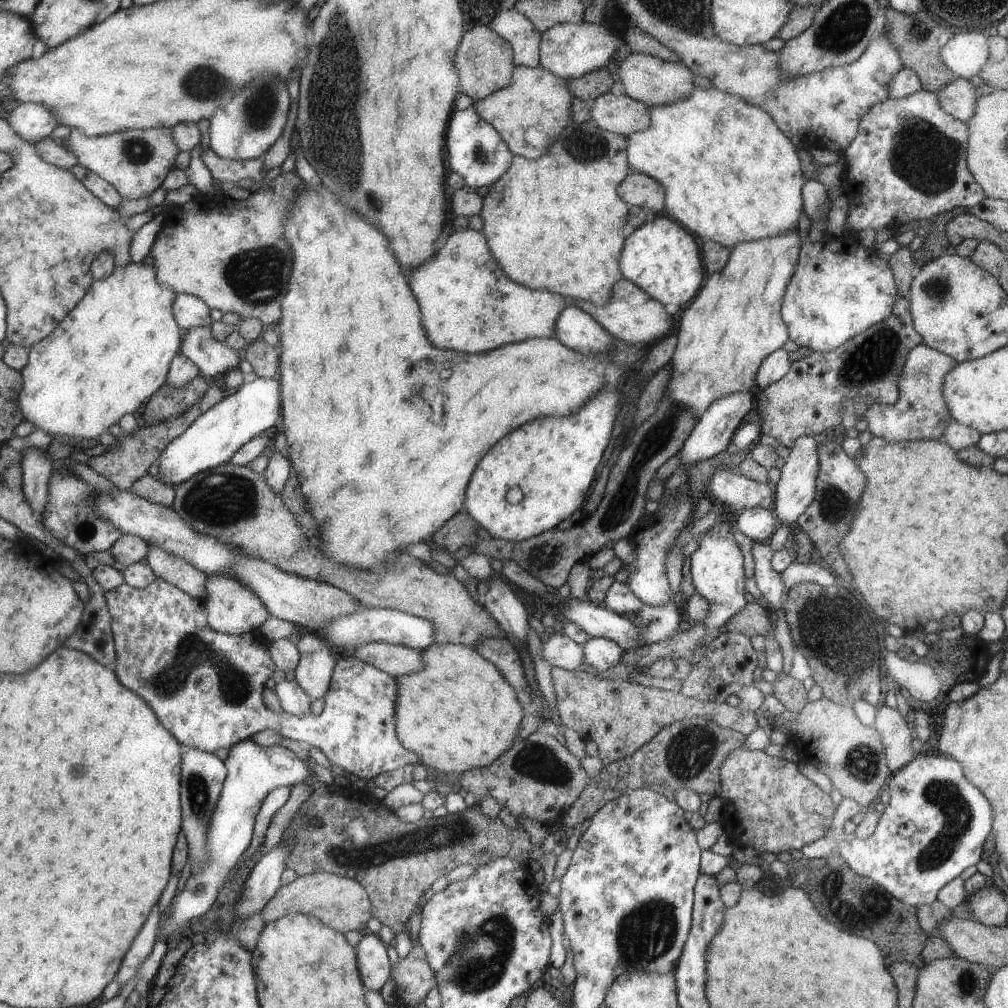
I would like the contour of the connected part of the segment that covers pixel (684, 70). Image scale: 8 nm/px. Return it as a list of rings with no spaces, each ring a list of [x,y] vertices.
[[[632,51],[626,54],[626,58],[618,61],[620,62],[618,74],[621,80],[619,90],[647,106],[679,103],[688,99],[696,88],[692,83],[694,73],[682,62],[665,61]]]

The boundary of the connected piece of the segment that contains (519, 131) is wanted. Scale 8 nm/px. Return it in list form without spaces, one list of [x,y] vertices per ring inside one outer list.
[[[520,65],[513,72],[513,78],[507,87],[475,102],[474,106],[479,115],[501,134],[514,155],[532,160],[539,159],[547,151],[546,146],[550,144],[550,140],[544,140],[544,144],[538,146],[529,144],[526,132],[530,128],[536,128],[540,134],[556,139],[572,120],[573,98],[563,77],[556,76],[541,65]]]

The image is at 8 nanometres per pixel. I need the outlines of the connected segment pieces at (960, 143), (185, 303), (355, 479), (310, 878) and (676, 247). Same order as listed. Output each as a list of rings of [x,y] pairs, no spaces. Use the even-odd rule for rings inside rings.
[[[922,88],[914,94],[875,104],[859,124],[859,134],[851,146],[841,153],[846,157],[848,167],[846,180],[850,180],[854,192],[860,194],[848,196],[850,204],[845,222],[851,233],[855,235],[866,229],[877,232],[894,222],[906,224],[913,220],[928,220],[958,208],[968,210],[984,202],[986,193],[967,164],[968,140],[969,126],[946,112],[935,92]]]
[[[188,293],[177,294],[173,303],[173,315],[186,331],[196,327],[212,326],[214,322],[209,316],[210,309],[205,300]]]
[[[305,184],[305,192],[296,201],[292,201],[292,208],[289,209],[290,212],[284,222],[285,236],[287,236],[289,244],[292,242],[291,248],[294,248],[296,252],[293,252],[293,270],[290,280],[288,280],[288,286],[292,284],[292,288],[288,288],[288,300],[284,300],[282,318],[279,320],[279,339],[280,342],[282,342],[282,353],[279,358],[278,370],[278,378],[282,388],[282,418],[280,419],[279,427],[280,431],[285,434],[287,443],[289,444],[288,458],[292,461],[292,468],[297,474],[305,507],[316,519],[317,526],[321,531],[321,535],[318,536],[324,541],[324,548],[322,548],[321,551],[325,555],[327,554],[327,557],[331,558],[336,563],[346,565],[347,567],[350,566],[360,571],[378,571],[379,573],[383,573],[398,556],[404,554],[404,548],[406,548],[406,546],[430,539],[439,528],[442,528],[442,526],[452,518],[452,516],[460,512],[460,508],[465,504],[465,496],[470,484],[468,480],[472,479],[474,470],[476,470],[476,464],[478,464],[478,462],[484,458],[484,454],[494,446],[494,442],[498,442],[502,436],[506,436],[508,432],[520,428],[520,424],[524,424],[524,422],[528,422],[528,420],[532,420],[532,418],[536,418],[536,416],[552,416],[552,414],[554,414],[554,416],[562,416],[562,414],[577,411],[588,399],[591,399],[592,395],[595,395],[604,387],[611,387],[605,380],[604,370],[606,370],[607,364],[612,362],[610,362],[608,355],[600,359],[596,359],[595,357],[591,359],[585,354],[576,352],[574,349],[569,349],[567,345],[563,345],[556,338],[536,337],[526,339],[518,342],[518,344],[508,344],[508,346],[496,348],[496,350],[486,352],[486,354],[462,354],[462,352],[454,352],[454,350],[438,350],[438,348],[434,348],[434,346],[428,342],[426,332],[424,332],[424,326],[422,326],[422,322],[420,322],[420,318],[422,318],[422,309],[418,302],[416,302],[416,298],[414,298],[410,286],[408,286],[408,280],[406,280],[406,274],[402,272],[402,266],[398,264],[396,256],[388,250],[388,240],[386,240],[386,236],[384,236],[376,226],[372,226],[370,222],[366,222],[366,220],[354,216],[352,210],[348,210],[344,204],[338,204],[334,198],[336,198],[336,195],[330,192],[329,188],[326,188],[324,184],[322,184],[320,188],[312,188],[310,185]]]
[[[318,871],[301,877],[297,876],[296,880],[289,882],[286,886],[281,886],[259,913],[266,924],[274,923],[275,920],[289,914],[302,913],[318,918],[325,925],[341,933],[349,930],[363,933],[364,926],[370,918],[370,897],[367,889],[359,881],[334,873]]]
[[[656,216],[652,222],[646,221],[630,236],[626,236],[626,246],[623,248],[620,264],[624,279],[631,280],[661,303],[678,304],[681,308],[688,305],[688,302],[700,291],[702,282],[705,282],[705,266],[702,266],[700,248],[694,236],[688,234],[682,226],[678,226],[678,222],[674,222],[674,219],[668,219],[666,216]]]

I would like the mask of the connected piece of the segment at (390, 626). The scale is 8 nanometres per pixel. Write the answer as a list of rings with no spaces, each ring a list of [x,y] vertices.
[[[363,606],[356,613],[339,617],[333,624],[320,634],[325,636],[333,646],[361,647],[363,644],[372,641],[384,641],[387,643],[410,645],[422,650],[434,644],[433,634],[435,626],[432,621],[406,614],[402,611],[392,609],[373,609]]]

